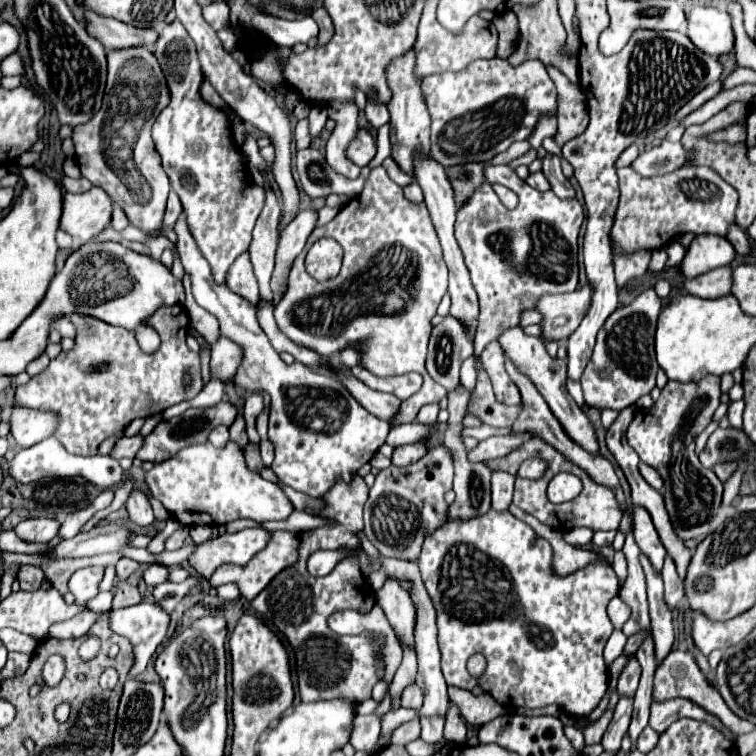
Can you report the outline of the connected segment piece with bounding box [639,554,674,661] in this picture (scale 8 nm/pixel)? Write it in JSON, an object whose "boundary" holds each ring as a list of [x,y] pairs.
{"boundary":[[[641,554],[639,557],[644,573],[646,573],[646,585],[648,585],[648,603],[650,603],[650,621],[652,621],[652,637],[656,645],[656,657],[662,661],[674,641],[674,631],[672,631],[672,617],[670,609],[664,601],[664,587],[662,587],[662,577],[654,573],[650,561]]]}

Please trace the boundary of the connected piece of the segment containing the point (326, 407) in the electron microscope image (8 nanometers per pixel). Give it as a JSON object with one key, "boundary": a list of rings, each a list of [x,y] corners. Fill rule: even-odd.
{"boundary":[[[184,215],[178,217],[178,221],[174,223],[174,231],[178,235],[176,241],[176,249],[178,255],[182,259],[184,269],[190,273],[192,277],[192,295],[196,299],[196,303],[200,307],[204,307],[206,311],[210,311],[218,321],[220,321],[220,333],[224,337],[234,339],[240,349],[242,349],[242,365],[238,367],[238,373],[232,381],[234,387],[246,389],[248,393],[268,393],[270,395],[270,423],[268,423],[268,439],[274,445],[274,463],[272,463],[272,471],[278,475],[280,481],[284,481],[286,485],[290,485],[296,491],[302,491],[310,497],[322,497],[322,493],[326,493],[326,489],[334,487],[334,481],[338,481],[338,477],[342,477],[342,481],[350,481],[352,475],[364,465],[368,463],[374,453],[384,445],[386,435],[390,431],[388,421],[382,421],[378,417],[374,417],[372,413],[368,413],[344,387],[342,383],[338,383],[334,377],[330,377],[328,373],[322,371],[314,371],[298,361],[294,361],[292,365],[286,365],[278,353],[274,351],[274,347],[270,345],[266,333],[260,329],[258,321],[256,321],[256,307],[250,305],[246,299],[238,297],[236,293],[232,293],[228,287],[218,287],[214,285],[214,279],[210,275],[210,265],[204,261],[204,257],[200,257],[200,251],[188,231],[186,219]]]}

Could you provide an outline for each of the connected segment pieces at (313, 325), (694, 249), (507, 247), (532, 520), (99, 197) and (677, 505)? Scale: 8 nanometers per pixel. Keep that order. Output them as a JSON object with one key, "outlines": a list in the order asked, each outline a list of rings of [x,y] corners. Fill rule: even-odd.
{"outlines":[[[[374,167],[364,185],[364,191],[358,197],[354,197],[352,201],[348,201],[328,225],[314,229],[314,233],[308,237],[304,251],[296,257],[294,267],[290,271],[288,291],[278,301],[278,307],[274,307],[274,319],[278,323],[278,329],[290,341],[294,341],[296,345],[308,347],[322,357],[332,357],[336,351],[342,351],[344,347],[354,343],[364,349],[362,367],[366,367],[370,373],[374,373],[378,377],[404,375],[408,371],[420,373],[424,379],[422,389],[418,393],[414,393],[410,399],[402,401],[398,413],[390,421],[392,427],[398,427],[398,425],[416,421],[420,407],[424,407],[428,403],[440,403],[440,399],[446,395],[446,389],[442,389],[442,385],[434,383],[434,379],[428,375],[428,371],[424,367],[426,345],[428,345],[428,337],[432,331],[430,319],[436,315],[438,303],[446,291],[448,291],[448,267],[442,259],[442,247],[438,243],[438,237],[432,227],[426,205],[404,199],[402,187],[388,179],[384,167]],[[322,237],[332,237],[340,245],[346,245],[346,253],[344,253],[342,271],[338,273],[338,277],[318,283],[306,273],[304,257],[306,257],[308,249],[312,247],[312,243]]],[[[694,237],[684,261],[680,263],[680,269],[686,277],[698,277],[714,267],[730,265],[736,257],[734,245],[730,245],[728,237]]],[[[486,165],[486,181],[458,207],[456,213],[456,241],[464,253],[466,267],[472,275],[472,285],[480,299],[478,329],[474,335],[474,353],[480,355],[482,349],[494,341],[504,329],[516,327],[524,311],[534,311],[538,297],[550,293],[568,293],[578,285],[578,233],[584,221],[584,209],[578,199],[558,199],[552,191],[536,191],[526,181],[522,181],[508,165]],[[492,183],[500,183],[512,189],[520,197],[520,205],[508,211],[492,191]]],[[[510,505],[510,513],[514,517],[518,517],[520,521],[526,521],[540,537],[544,537],[546,541],[550,541],[552,549],[554,549],[554,569],[562,575],[572,573],[576,569],[582,569],[594,561],[604,559],[604,555],[596,549],[582,549],[582,547],[572,547],[562,539],[562,533],[556,529],[550,529],[548,525],[540,523],[536,517],[524,513],[522,509],[518,509],[516,505]]],[[[92,187],[86,193],[64,193],[60,229],[76,239],[90,241],[108,223],[112,213],[112,201],[100,187]]],[[[702,377],[698,383],[680,383],[680,381],[668,381],[658,397],[658,401],[650,409],[636,411],[630,427],[628,427],[628,443],[634,447],[642,463],[652,465],[664,479],[666,487],[666,503],[670,511],[670,519],[674,525],[674,531],[680,539],[704,539],[710,533],[710,521],[716,517],[720,501],[722,501],[722,481],[714,475],[712,469],[706,469],[700,465],[696,453],[694,453],[694,441],[696,437],[706,429],[706,425],[712,421],[712,413],[720,405],[720,377]]]]}

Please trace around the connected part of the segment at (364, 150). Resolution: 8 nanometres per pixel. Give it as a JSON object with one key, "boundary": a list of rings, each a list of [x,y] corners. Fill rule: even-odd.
{"boundary":[[[364,127],[358,129],[358,137],[354,137],[354,141],[350,141],[350,147],[346,147],[346,157],[350,157],[350,161],[354,161],[354,165],[358,167],[366,167],[376,155],[376,141],[372,137],[372,133]]]}

